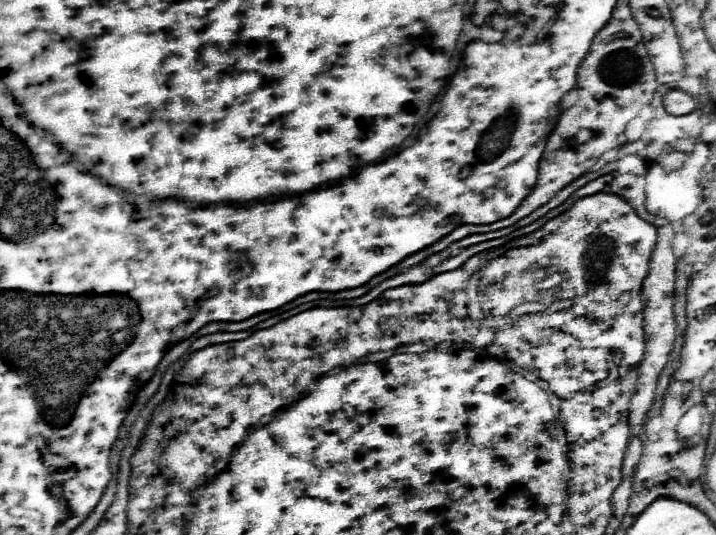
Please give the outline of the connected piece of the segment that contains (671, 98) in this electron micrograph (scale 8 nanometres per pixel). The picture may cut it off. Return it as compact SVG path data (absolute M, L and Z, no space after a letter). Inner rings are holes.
M673 88L671 92L667 92L667 94L663 96L663 106L665 106L667 112L681 116L681 114L693 112L695 106L697 106L697 102L695 102L687 92Z

